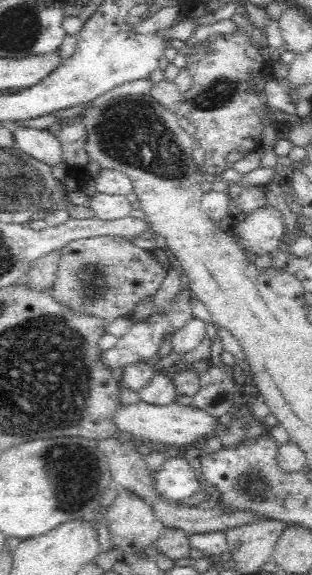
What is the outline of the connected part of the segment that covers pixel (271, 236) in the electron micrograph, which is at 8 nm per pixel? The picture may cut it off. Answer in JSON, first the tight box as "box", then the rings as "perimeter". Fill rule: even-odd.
{"box":[232,205,287,269],"perimeter":[[[273,205],[236,219],[232,231],[248,253],[272,256],[272,266],[284,269],[287,254],[279,250],[283,236],[283,216]]]}

